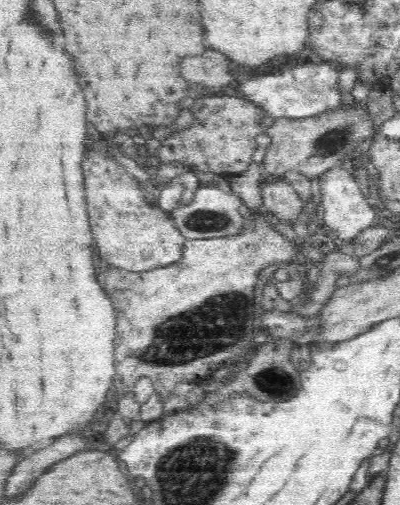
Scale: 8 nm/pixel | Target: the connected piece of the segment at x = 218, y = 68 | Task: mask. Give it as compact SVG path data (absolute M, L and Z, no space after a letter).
M205 50L201 56L185 56L179 62L181 76L191 83L223 95L231 92L232 83L236 82L230 72L231 60L221 52Z

